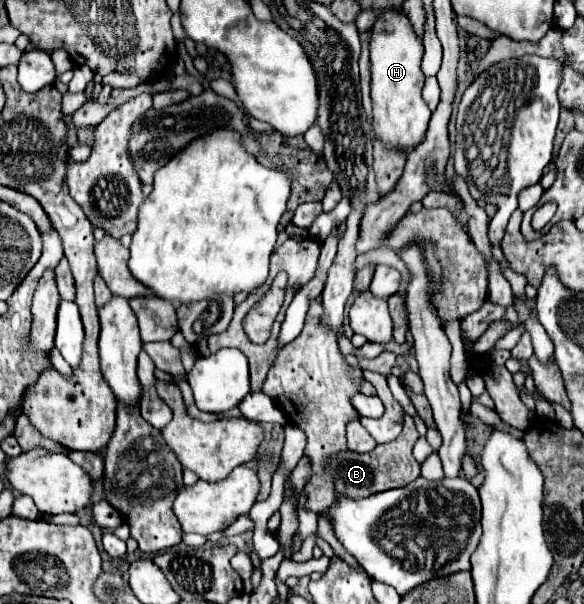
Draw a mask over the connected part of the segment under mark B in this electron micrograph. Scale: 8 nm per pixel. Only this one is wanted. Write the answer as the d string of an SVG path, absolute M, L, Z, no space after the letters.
M406 415L404 429L394 441L376 445L376 449L368 453L350 453L350 449L346 449L344 453L336 453L336 457L328 457L324 471L334 477L334 491L344 493L344 497L352 499L364 499L380 491L404 487L420 475L420 463L412 457L412 447L418 441L418 437L420 435L414 427L414 419Z

